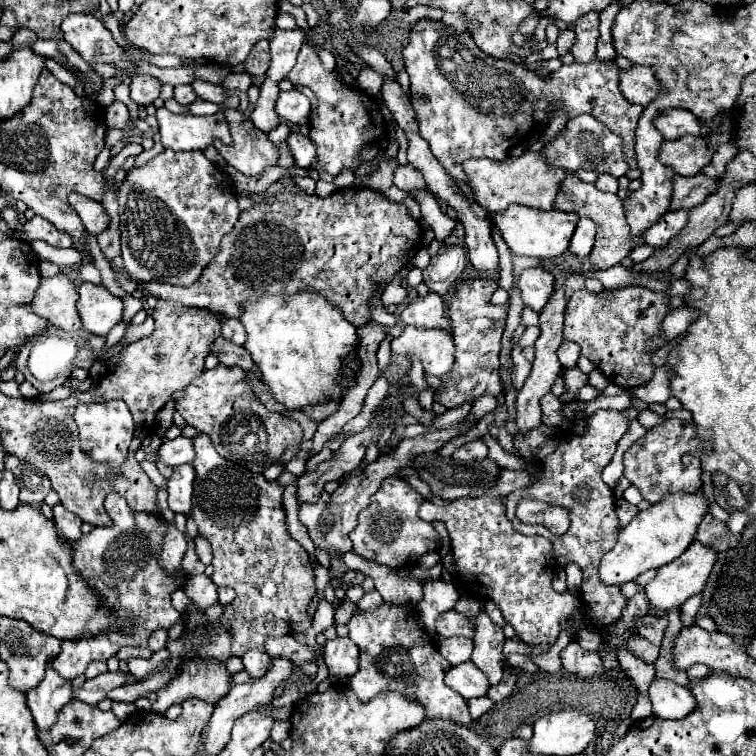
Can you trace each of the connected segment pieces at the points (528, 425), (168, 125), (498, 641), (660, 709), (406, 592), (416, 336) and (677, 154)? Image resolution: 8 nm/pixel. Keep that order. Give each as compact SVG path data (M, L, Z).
M558 274L556 276L556 284L554 284L554 292L552 292L548 304L544 306L544 310L540 312L540 330L542 330L542 334L536 340L536 358L532 362L532 372L530 372L528 380L524 382L524 386L522 386L520 394L518 394L518 400L516 400L516 424L518 424L520 432L538 428L542 424L542 420L540 420L542 418L542 414L540 414L540 398L550 392L550 388L554 386L554 382L558 380L558 376L562 372L562 364L560 364L560 360L556 356L556 350L564 342L564 336L562 336L562 330L564 330L564 310L566 310L564 282L566 282L566 276Z
M158 108L156 118L164 148L172 148L176 152L206 150L216 138L228 146L232 144L232 136L222 112L214 116L190 116L172 114L166 108Z
M482 612L474 622L474 652L472 662L488 676L490 686L496 686L502 680L502 648L504 648L504 632Z
M656 678L650 684L650 700L654 706L654 716L658 718L680 720L694 710L694 698L688 688L670 680Z
M346 552L340 558L348 568L360 570L362 574L370 574L376 590L380 592L380 596L386 602L400 602L400 604L416 604L420 600L422 594L422 584L418 582L408 582L408 580L400 580L394 572L386 570L382 564L376 564L372 560L360 558L356 552Z
M406 326L404 332L392 340L392 352L394 354L416 354L422 364L424 372L432 376L442 376L448 374L454 366L454 342L444 334L444 330L416 330L412 326Z
M682 136L672 142L664 142L660 150L660 158L664 158L666 166L672 166L680 176L694 176L704 166L710 164L714 156L714 148L700 136Z

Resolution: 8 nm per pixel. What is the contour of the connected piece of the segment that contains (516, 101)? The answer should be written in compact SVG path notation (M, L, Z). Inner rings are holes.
M420 20L410 32L410 44L404 48L404 62L406 62L406 72L410 74L412 106L416 110L420 136L430 144L430 152L434 154L434 158L444 166L444 170L456 182L464 182L464 184L468 182L468 176L462 168L464 160L470 160L470 158L504 160L508 158L510 148L534 136L534 132L540 130L546 118L552 120L558 114L566 114L568 120L572 120L584 112L604 122L612 132L616 132L624 140L624 152L630 164L630 170L626 176L630 180L636 180L642 174L636 164L634 130L644 108L638 104L630 104L620 94L620 68L616 66L614 60L608 60L608 62L594 60L588 64L574 62L572 66L562 66L558 72L554 72L548 78L540 78L536 72L524 68L522 64L516 64L512 60L496 60L484 54L472 42L470 34L456 34L454 30L448 30L448 26L440 26L440 22ZM552 102L558 102L558 108L548 114L548 106Z

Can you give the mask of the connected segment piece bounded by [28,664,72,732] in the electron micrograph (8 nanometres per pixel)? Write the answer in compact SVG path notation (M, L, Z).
M48 664L44 680L28 692L28 708L32 712L36 728L40 732L50 730L68 700L72 700L70 682L64 682L64 678L52 670L52 664Z

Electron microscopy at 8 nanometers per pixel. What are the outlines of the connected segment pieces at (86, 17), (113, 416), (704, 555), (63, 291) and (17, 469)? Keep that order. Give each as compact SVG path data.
M70 14L62 22L62 34L64 40L90 64L94 62L128 62L126 52L122 46L116 44L112 38L112 32L96 18L90 14Z
M110 400L100 404L78 404L74 420L80 432L80 448L94 462L108 463L112 469L122 466L128 455L128 447L134 438L134 420L128 406L122 400Z
M694 540L686 548L686 552L682 552L674 562L662 566L658 570L656 578L646 586L646 596L648 596L650 608L660 616L666 616L672 608L680 608L690 596L702 592L702 588L704 588L704 584L712 572L714 562L716 562L716 552L712 552L710 548L706 548Z
M66 274L44 278L32 300L32 310L60 330L80 330L76 312L78 290Z
M6 454L6 468L12 470L12 474L16 476L20 486L20 500L24 504L40 504L50 492L48 476L40 474L36 466L28 460L22 460L14 454Z

